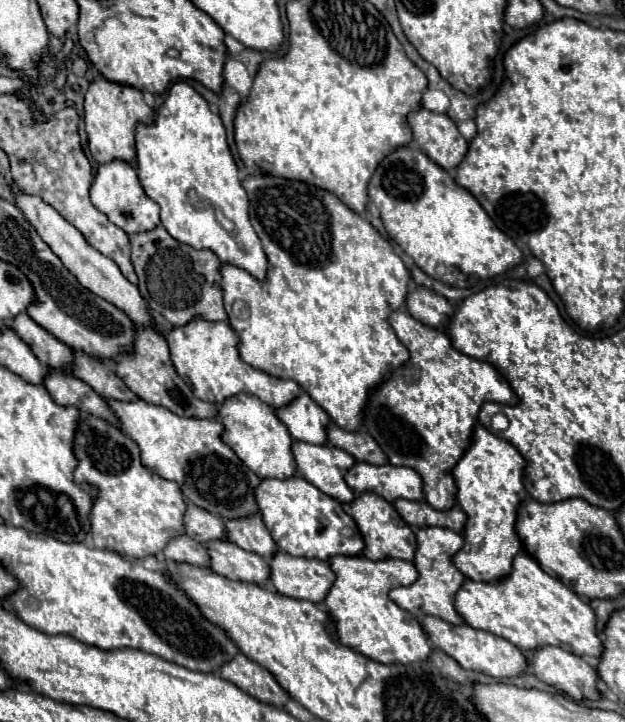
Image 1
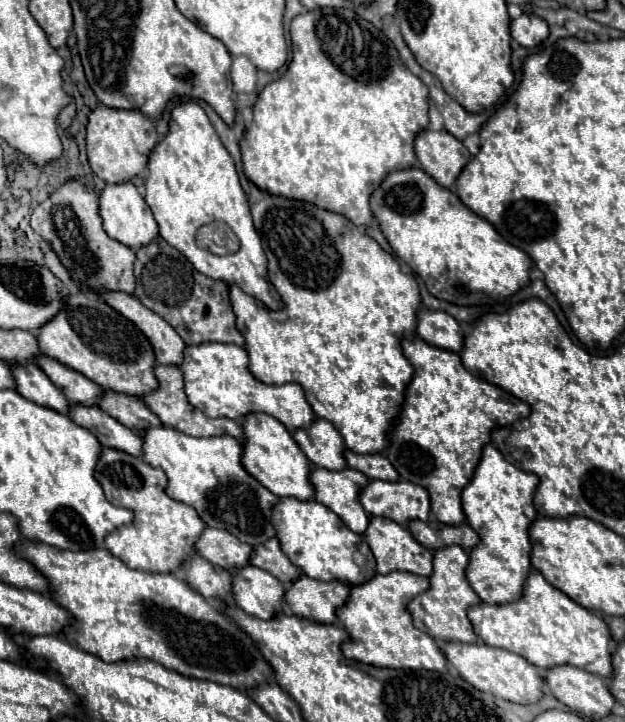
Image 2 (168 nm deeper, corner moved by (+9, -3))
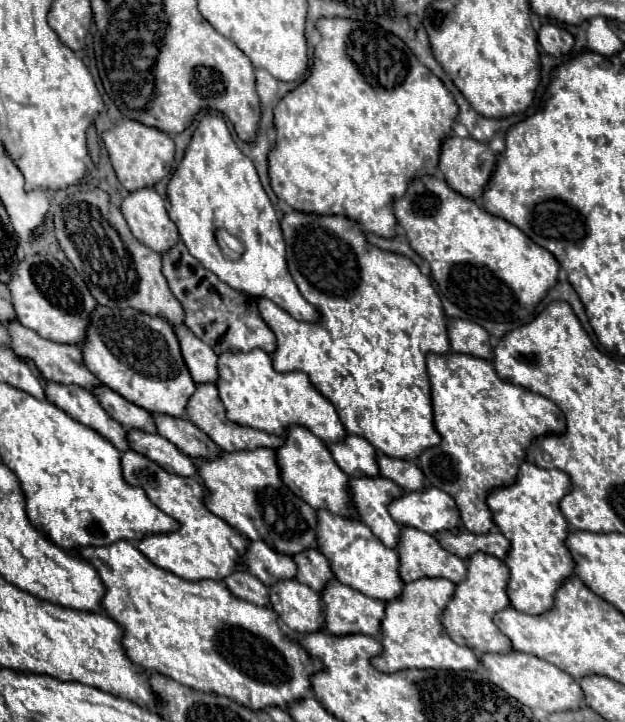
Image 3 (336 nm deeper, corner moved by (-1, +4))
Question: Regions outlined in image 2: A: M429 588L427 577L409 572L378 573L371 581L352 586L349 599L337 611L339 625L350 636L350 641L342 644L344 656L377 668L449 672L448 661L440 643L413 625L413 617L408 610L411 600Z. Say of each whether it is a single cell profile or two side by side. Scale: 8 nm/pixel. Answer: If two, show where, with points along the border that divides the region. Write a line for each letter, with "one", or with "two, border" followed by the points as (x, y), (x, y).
A: one

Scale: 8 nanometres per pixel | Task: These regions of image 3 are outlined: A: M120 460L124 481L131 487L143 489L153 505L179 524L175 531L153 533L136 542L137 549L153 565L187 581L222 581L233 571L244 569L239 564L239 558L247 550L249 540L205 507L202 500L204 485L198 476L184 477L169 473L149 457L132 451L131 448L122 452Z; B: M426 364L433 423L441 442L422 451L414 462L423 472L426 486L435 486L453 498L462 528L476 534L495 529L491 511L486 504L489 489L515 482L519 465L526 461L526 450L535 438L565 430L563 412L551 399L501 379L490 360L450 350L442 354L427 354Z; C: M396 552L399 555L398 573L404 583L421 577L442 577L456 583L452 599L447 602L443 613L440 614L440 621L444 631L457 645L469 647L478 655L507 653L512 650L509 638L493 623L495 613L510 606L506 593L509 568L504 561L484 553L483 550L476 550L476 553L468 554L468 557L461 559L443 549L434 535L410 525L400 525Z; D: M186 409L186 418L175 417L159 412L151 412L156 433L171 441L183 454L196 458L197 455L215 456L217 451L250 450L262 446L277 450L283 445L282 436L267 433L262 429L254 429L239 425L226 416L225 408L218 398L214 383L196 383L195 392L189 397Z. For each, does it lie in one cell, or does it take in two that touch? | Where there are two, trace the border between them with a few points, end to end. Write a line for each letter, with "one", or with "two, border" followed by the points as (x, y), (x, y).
A: one
B: one
C: two, border (465, 559), (465, 573), (455, 582)
D: two, border (186, 418), (200, 428), (219, 449)

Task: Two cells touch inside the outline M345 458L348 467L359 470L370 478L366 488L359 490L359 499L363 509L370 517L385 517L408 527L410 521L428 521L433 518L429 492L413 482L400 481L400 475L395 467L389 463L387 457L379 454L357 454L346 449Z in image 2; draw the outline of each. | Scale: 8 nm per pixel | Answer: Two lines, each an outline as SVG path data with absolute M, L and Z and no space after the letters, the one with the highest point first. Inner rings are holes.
M346 449L344 455L348 467L359 470L370 480L400 481L400 475L395 471L395 467L382 453L357 454Z
M369 480L366 488L359 490L363 509L370 517L385 517L408 527L410 521L428 521L433 518L429 492L425 488L408 481Z

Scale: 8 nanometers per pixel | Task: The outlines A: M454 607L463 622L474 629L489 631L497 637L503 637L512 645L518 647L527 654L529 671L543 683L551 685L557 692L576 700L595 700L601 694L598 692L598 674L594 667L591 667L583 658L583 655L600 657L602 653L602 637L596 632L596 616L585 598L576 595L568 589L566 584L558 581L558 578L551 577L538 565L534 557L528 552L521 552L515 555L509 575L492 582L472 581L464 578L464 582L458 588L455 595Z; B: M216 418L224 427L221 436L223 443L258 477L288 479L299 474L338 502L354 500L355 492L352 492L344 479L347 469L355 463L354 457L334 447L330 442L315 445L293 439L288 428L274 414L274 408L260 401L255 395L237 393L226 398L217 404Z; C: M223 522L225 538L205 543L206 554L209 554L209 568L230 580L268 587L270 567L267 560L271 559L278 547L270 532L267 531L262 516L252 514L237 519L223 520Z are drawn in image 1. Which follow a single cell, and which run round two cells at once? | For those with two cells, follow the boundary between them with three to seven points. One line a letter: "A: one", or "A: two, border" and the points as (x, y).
A: two, border (526, 653), (543, 644), (551, 644), (561, 646), (582, 657)
B: two, border (293, 439), (290, 443), (290, 449), (295, 460), (295, 470), (297, 473)
C: two, border (225, 538), (235, 542), (241, 548), (256, 552), (267, 559)

